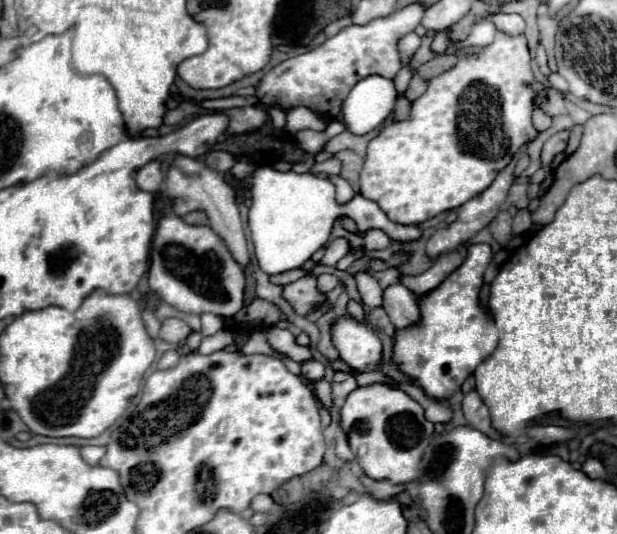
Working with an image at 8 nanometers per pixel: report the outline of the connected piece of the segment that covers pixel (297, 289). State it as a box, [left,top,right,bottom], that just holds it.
[283,275,325,315]

